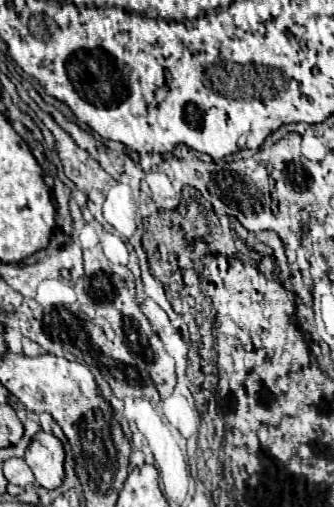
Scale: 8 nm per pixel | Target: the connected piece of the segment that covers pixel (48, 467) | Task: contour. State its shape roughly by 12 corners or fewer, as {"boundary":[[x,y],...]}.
{"boundary":[[35,433],[23,459],[41,487],[63,483],[65,451],[53,433]]}

